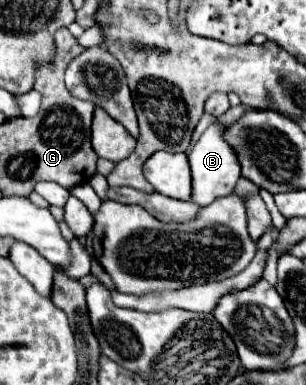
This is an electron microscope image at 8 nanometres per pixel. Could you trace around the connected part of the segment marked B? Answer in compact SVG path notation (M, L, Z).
M214 121L200 137L200 141L194 145L194 149L188 155L190 167L192 167L192 201L206 207L218 197L226 197L234 193L234 187L240 179L240 163L234 147L224 139L228 125Z

